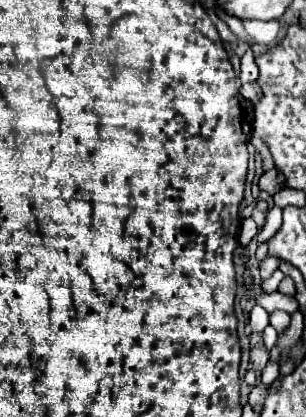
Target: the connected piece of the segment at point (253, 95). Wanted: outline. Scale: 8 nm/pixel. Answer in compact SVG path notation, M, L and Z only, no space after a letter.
M249 82L249 84L241 86L241 94L243 94L243 98L255 104L261 99L262 90L257 82Z

